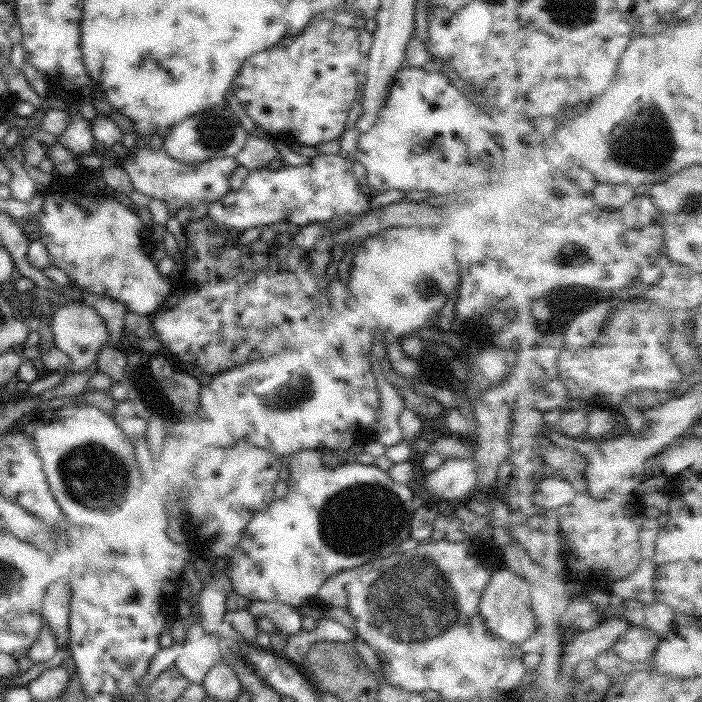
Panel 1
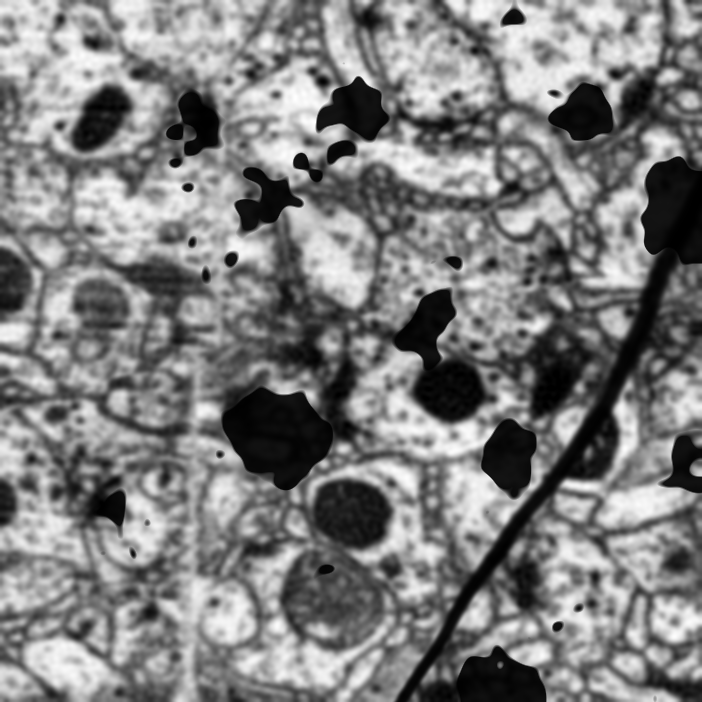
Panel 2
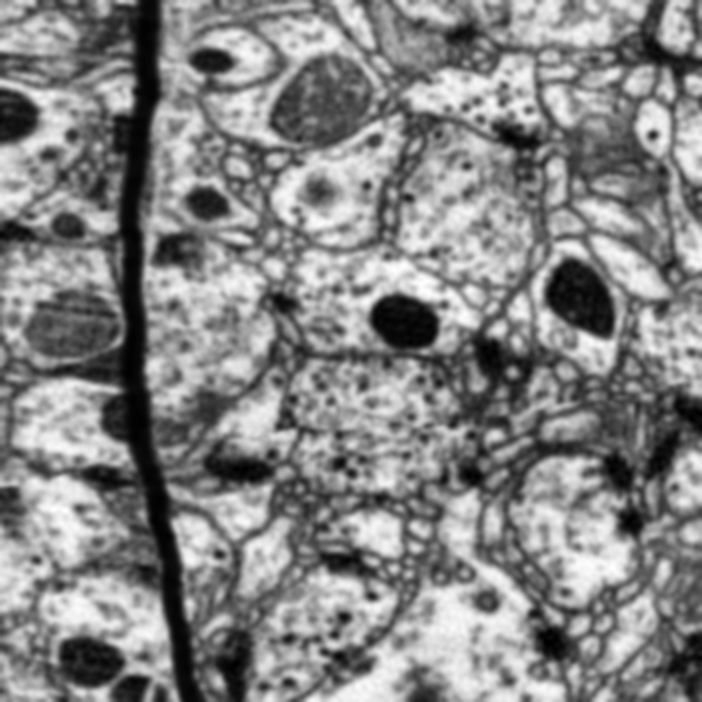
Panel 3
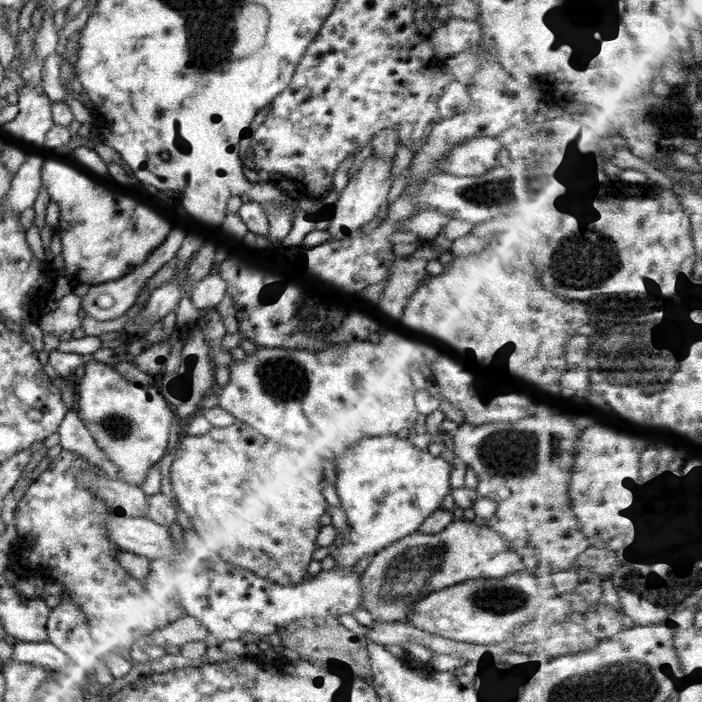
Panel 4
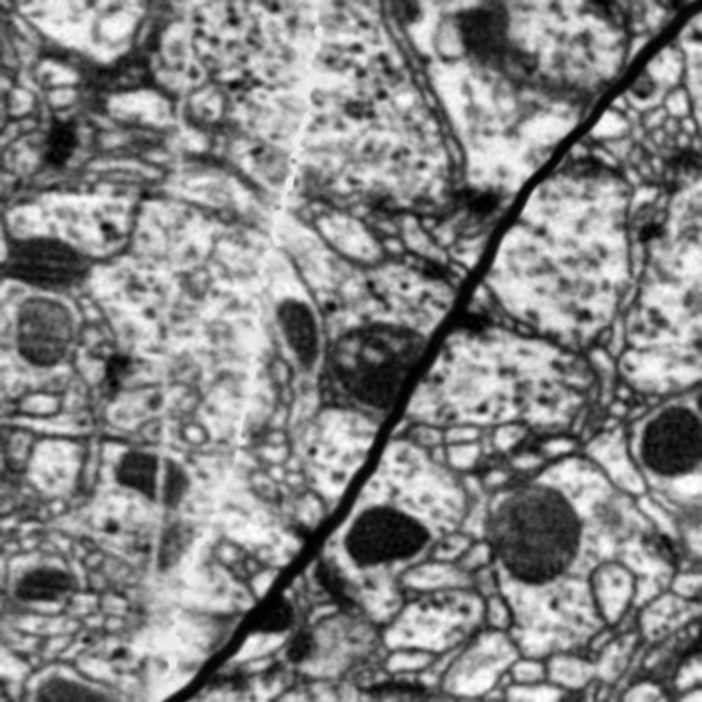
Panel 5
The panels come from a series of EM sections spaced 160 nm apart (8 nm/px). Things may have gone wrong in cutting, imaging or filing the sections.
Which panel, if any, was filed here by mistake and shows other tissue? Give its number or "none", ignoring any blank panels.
none

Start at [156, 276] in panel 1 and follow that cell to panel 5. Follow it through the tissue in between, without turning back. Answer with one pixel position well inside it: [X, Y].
[556, 254]

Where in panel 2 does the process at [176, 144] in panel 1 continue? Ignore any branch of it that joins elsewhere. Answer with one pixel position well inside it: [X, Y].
[582, 190]

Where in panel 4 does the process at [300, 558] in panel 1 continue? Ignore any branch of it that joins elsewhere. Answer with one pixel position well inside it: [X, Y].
[387, 489]

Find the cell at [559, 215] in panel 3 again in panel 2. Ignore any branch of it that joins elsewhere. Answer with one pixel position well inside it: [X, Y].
[576, 508]

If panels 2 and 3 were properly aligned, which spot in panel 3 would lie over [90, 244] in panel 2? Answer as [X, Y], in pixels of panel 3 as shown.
[52, 386]

